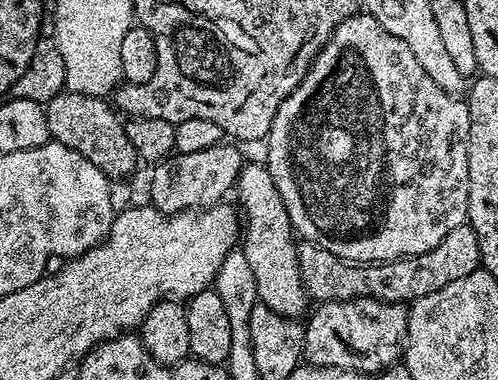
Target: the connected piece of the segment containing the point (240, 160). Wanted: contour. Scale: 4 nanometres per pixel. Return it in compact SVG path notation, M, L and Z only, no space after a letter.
M220 144L213 148L205 148L201 152L185 152L184 154L172 153L171 157L158 163L151 174L151 198L150 205L160 210L168 216L180 214L183 210L197 210L204 206L214 206L222 203L223 198L228 193L232 193L237 179L239 179L239 170L245 165L245 157L238 150L240 147L235 144Z

